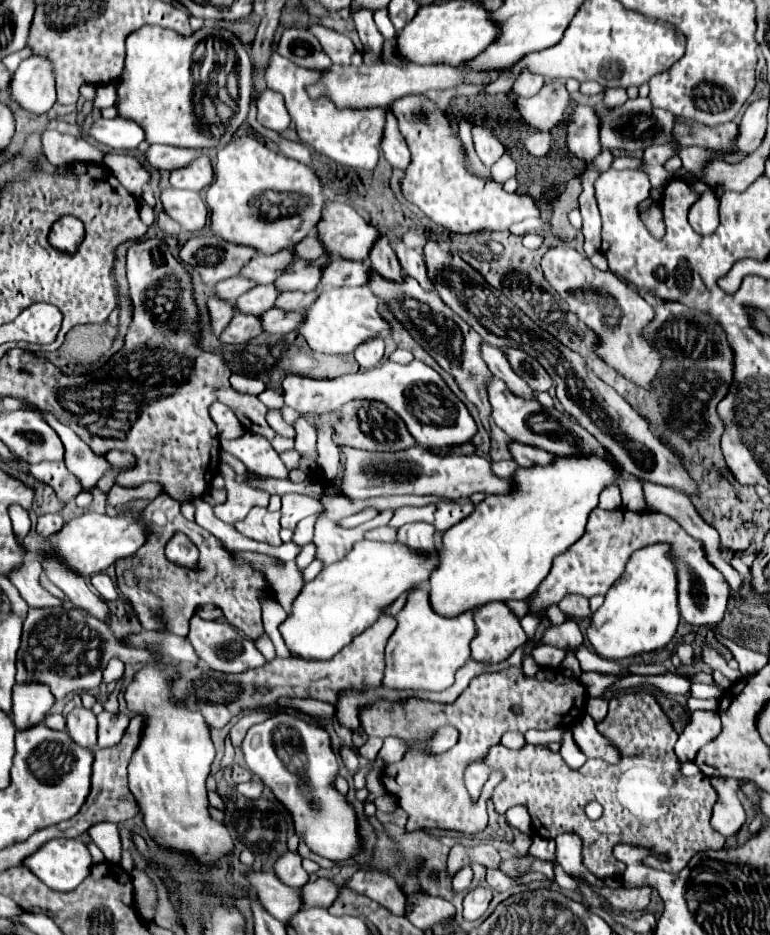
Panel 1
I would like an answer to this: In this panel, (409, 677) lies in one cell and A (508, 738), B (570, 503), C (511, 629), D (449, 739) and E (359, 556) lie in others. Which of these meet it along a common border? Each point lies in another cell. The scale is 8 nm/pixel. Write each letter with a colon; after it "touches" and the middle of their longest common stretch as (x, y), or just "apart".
A: apart
B: touches (442, 614)
C: touches (476, 633)
D: apart
E: touches (415, 588)

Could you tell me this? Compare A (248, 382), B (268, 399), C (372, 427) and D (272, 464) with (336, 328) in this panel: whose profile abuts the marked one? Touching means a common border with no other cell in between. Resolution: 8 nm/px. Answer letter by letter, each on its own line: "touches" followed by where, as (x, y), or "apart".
A: apart
B: apart
C: apart
D: apart

